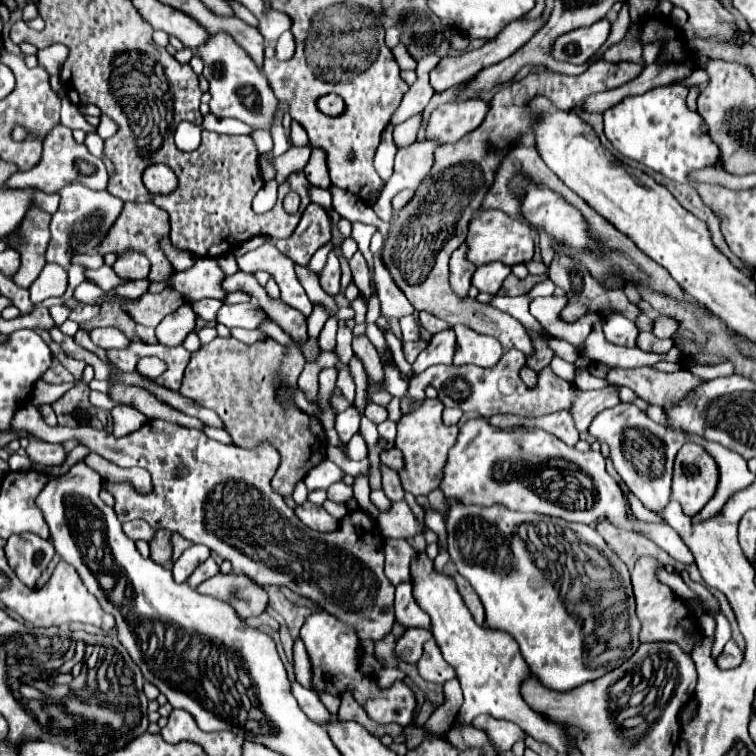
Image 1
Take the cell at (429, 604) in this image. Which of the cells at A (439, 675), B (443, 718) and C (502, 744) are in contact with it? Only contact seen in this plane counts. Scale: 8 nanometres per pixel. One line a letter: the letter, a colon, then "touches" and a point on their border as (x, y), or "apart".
A: touches (444, 658)
B: touches (463, 698)
C: touches (500, 719)

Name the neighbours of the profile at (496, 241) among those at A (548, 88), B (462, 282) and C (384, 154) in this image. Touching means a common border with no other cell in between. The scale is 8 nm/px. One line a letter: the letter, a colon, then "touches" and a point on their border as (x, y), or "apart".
A: touches (469, 223)
B: touches (467, 254)
C: apart

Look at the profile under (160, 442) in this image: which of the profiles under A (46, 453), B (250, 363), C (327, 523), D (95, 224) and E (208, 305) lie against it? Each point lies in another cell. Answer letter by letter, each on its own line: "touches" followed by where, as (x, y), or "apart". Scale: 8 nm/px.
A: touches (50, 443)
B: touches (278, 464)
C: touches (313, 529)
D: apart
E: apart

